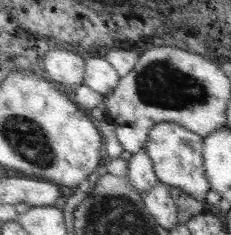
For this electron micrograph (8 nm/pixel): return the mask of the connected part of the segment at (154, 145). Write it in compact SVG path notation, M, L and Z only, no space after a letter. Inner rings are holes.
M158 124L150 134L150 142L144 148L156 164L156 174L162 184L176 186L184 190L194 200L204 202L208 192L212 190L212 182L208 180L206 160L204 160L204 136L188 130L180 124Z

